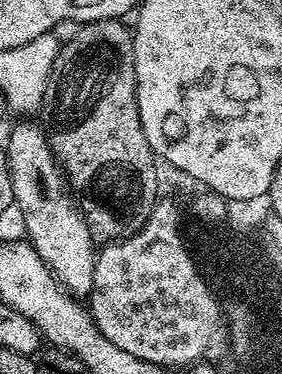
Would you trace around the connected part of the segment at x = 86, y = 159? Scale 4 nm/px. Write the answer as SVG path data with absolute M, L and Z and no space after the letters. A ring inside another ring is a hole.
M119 19L109 21L88 21L80 24L77 35L73 35L71 41L62 42L56 61L52 63L50 71L50 80L46 85L45 108L47 107L47 123L45 122L45 132L47 141L51 146L55 159L61 166L66 180L69 182L70 188L79 192L79 201L77 199L78 208L82 210L82 214L86 217L88 227L94 240L99 243L110 243L112 241L122 241L125 237L132 237L139 229L147 226L149 215L155 209L157 202L160 200L159 194L159 173L155 170L157 158L151 152L149 143L145 139L145 131L141 123L141 115L139 114L139 104L137 103L137 95L135 94L135 39L130 28L123 26L124 22Z

